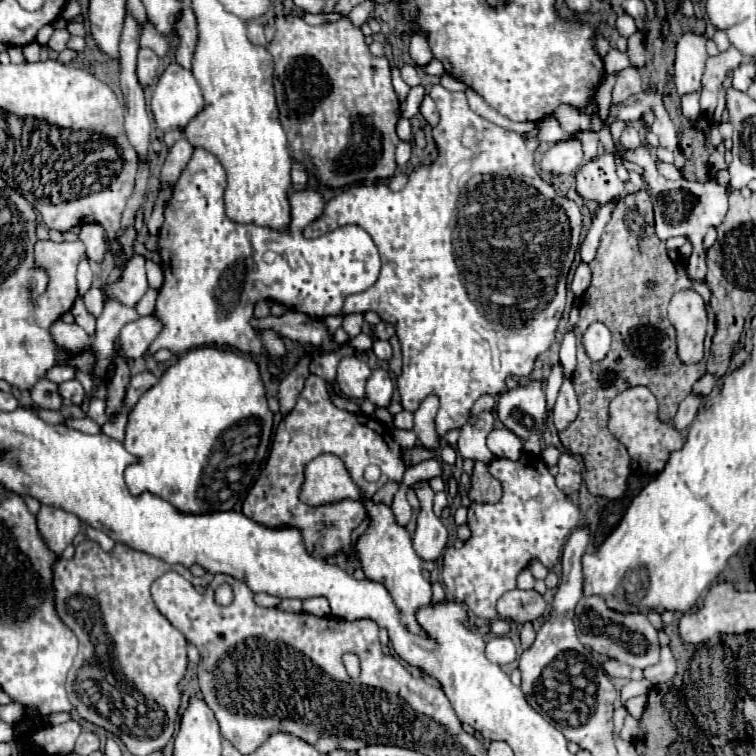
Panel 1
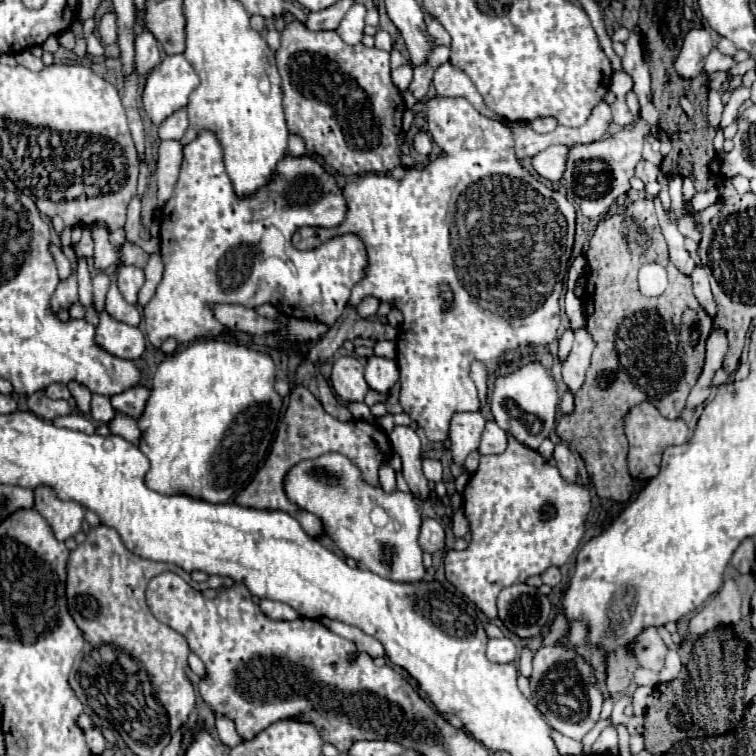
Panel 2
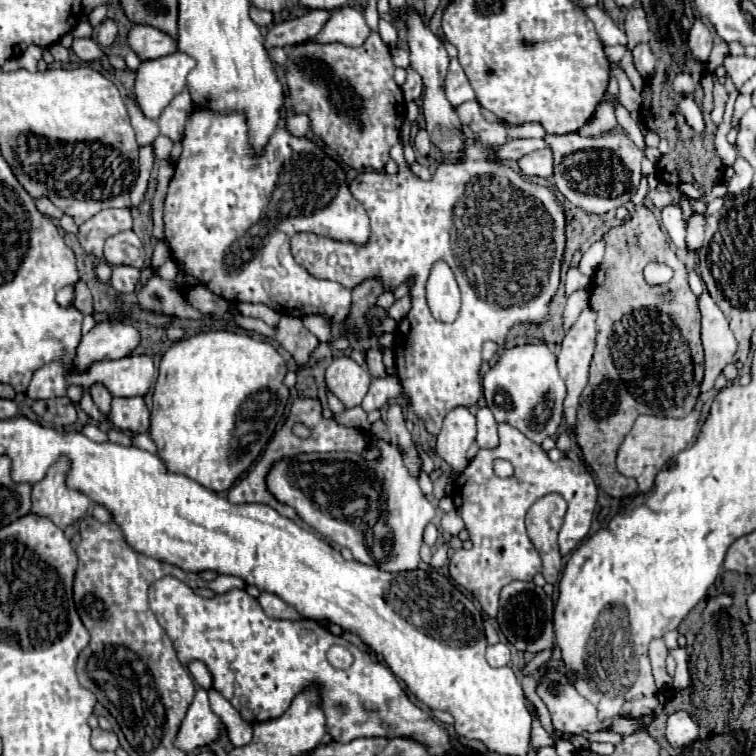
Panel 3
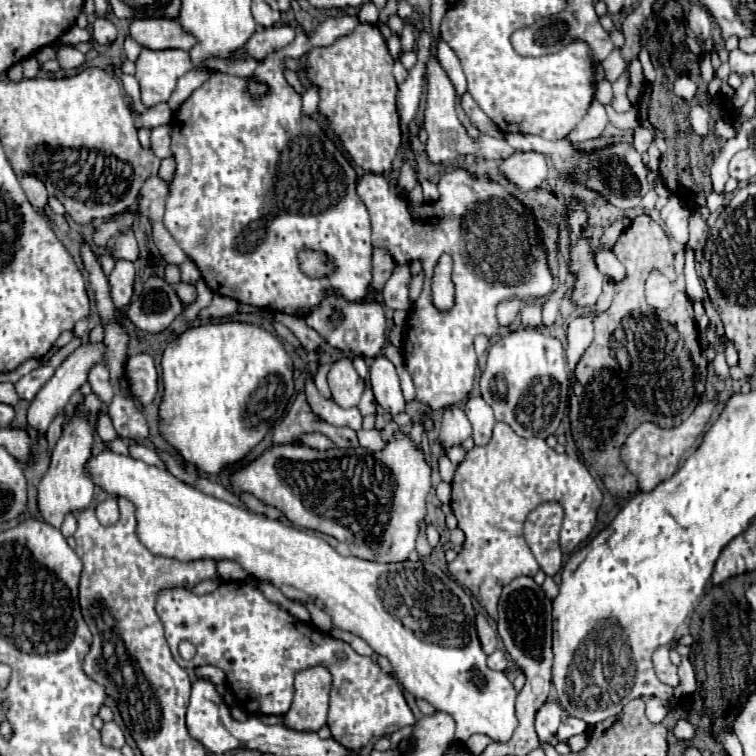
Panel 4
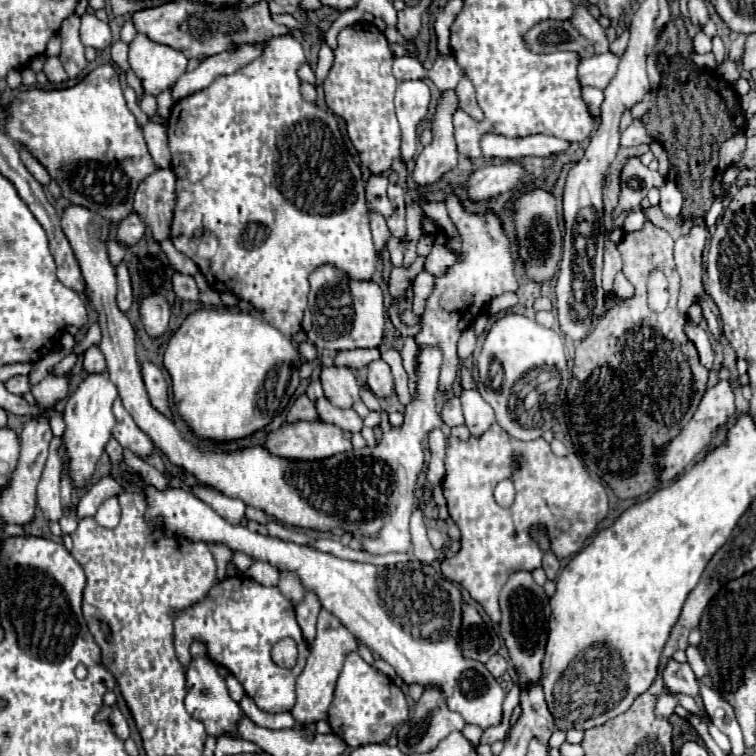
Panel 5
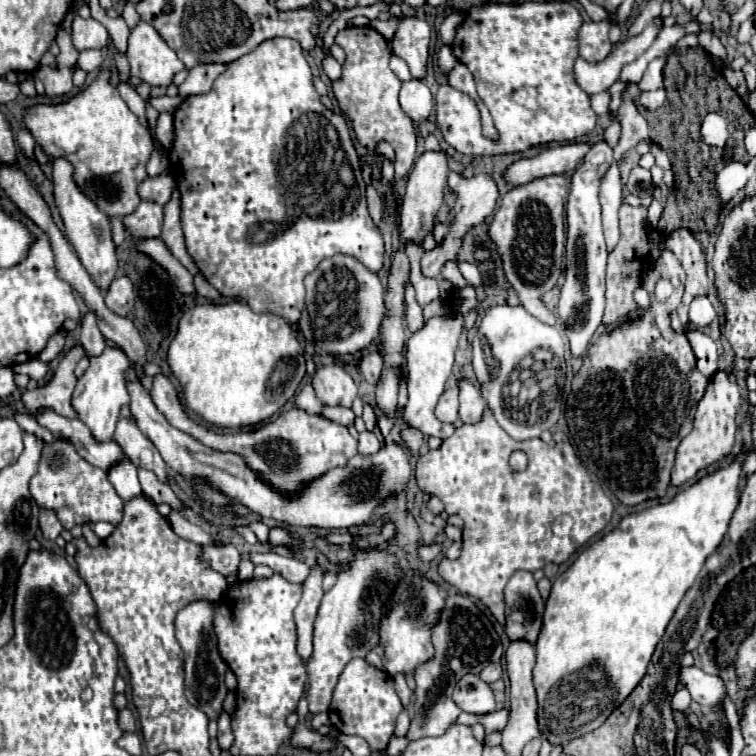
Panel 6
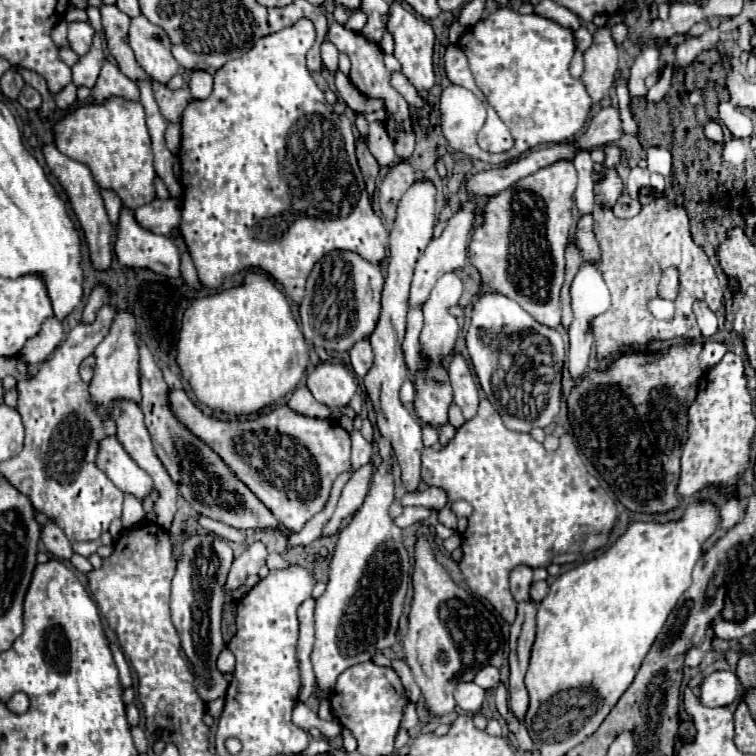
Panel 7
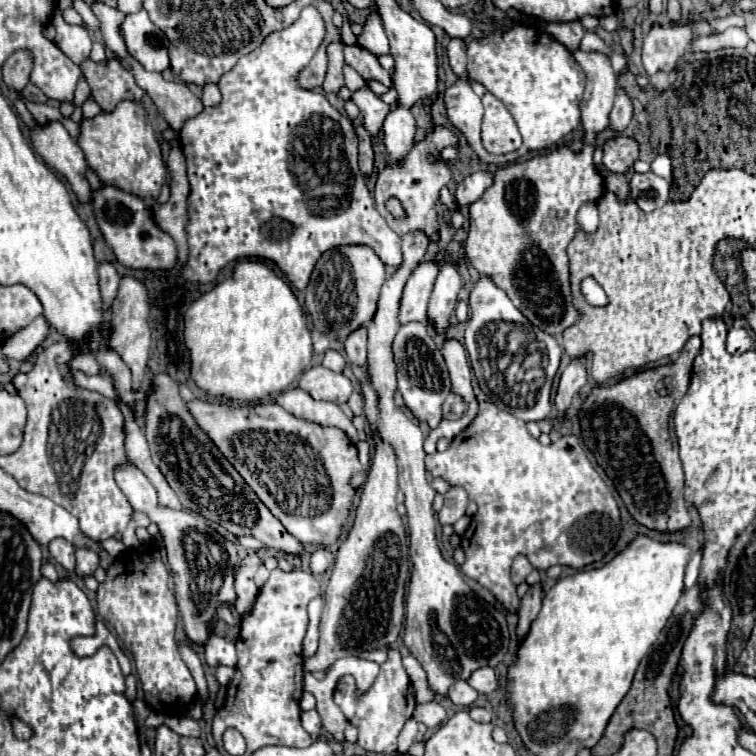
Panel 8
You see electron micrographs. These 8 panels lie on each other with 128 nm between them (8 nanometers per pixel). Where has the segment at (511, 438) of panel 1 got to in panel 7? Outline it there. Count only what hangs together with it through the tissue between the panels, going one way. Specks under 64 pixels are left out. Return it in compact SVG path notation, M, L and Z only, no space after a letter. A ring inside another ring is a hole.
M460 354L452 356L448 374L450 374L452 388L454 388L454 402L460 406L464 418L472 420L478 412L478 388L470 374L468 364L464 362L464 358Z

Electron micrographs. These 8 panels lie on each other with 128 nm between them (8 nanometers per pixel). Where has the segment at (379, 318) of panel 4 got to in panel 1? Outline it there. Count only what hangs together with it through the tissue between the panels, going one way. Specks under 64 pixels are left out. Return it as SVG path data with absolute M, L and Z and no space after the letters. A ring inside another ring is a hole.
M380 368L374 370L366 384L366 398L378 408L386 408L392 400L392 394L394 394L394 382L390 374Z

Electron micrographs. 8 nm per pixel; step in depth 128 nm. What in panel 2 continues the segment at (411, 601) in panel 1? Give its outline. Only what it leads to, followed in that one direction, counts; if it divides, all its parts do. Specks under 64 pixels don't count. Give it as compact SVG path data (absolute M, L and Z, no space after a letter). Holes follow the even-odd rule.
M322 454L312 460L302 460L286 476L286 494L302 510L322 518L326 534L334 544L352 560L358 568L376 572L394 582L418 584L424 580L422 550L418 546L420 532L420 510L414 494L394 492L386 494L382 488L372 488L360 476L360 470L344 454ZM374 506L382 506L390 520L384 528L378 528L370 520Z

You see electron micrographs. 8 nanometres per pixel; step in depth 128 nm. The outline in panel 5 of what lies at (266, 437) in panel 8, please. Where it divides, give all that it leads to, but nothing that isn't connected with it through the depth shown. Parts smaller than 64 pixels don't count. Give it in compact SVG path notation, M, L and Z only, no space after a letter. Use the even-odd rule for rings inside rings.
M142 362L142 378L144 378L144 384L146 384L146 392L148 392L148 398L150 398L150 404L166 414L170 418L170 410L168 410L168 392L166 392L166 380L164 380L164 374L158 366L154 366L152 362ZM326 422L282 424L264 444L272 454L294 460L320 460L352 450L344 430Z

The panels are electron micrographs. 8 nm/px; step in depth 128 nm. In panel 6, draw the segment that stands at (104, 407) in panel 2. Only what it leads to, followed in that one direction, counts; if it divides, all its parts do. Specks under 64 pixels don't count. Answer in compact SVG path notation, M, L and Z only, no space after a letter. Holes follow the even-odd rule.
M88 312L84 318L82 318L82 324L80 324L80 342L82 342L82 348L86 352L86 356L100 356L100 352L104 352L106 344L104 344L104 336L100 334L98 326L96 326L96 316L92 312Z

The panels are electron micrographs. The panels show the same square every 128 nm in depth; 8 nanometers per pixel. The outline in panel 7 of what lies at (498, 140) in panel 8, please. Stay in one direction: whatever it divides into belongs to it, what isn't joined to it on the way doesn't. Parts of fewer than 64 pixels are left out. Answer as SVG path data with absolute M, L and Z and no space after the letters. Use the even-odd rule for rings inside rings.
M450 44L450 46L446 48L446 56L444 56L444 60L446 60L446 76L448 76L448 80L450 80L452 84L458 84L458 86L464 86L464 88L472 90L482 102L486 102L484 94L476 88L474 76L472 76L470 68L468 68L466 54L464 54L458 46ZM486 104L488 110L488 118L486 124L482 126L480 134L478 134L478 144L482 150L486 152L506 152L514 146L512 134L508 130L508 126L498 118L498 114L494 112L494 108L490 104Z

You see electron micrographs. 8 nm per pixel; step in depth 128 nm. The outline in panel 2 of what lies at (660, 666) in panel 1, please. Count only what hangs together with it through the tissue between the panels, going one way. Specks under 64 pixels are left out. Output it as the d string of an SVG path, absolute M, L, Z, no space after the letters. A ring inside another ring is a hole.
M670 650L668 656L666 656L664 668L658 672L658 680L660 682L670 682L678 676L678 672L680 672L680 656L678 656L678 652Z

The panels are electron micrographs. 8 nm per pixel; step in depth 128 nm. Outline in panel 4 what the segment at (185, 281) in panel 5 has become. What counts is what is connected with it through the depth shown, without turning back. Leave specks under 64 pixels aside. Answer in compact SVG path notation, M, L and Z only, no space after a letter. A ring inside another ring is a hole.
M180 282L180 284L176 284L174 288L176 288L176 292L178 292L178 298L180 298L186 306L192 304L192 302L196 300L196 296L198 296L196 286L192 286L192 284L184 284L184 282Z

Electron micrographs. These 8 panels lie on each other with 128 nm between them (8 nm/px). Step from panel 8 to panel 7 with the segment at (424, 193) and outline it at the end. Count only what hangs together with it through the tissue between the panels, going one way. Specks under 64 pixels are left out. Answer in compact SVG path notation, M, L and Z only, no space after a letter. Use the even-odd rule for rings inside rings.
M400 162L398 166L392 166L388 176L382 180L382 184L380 184L378 189L379 203L380 208L382 208L382 214L384 214L388 224L392 224L394 218L396 218L396 206L398 206L402 194L416 180L418 180L418 174L406 162Z

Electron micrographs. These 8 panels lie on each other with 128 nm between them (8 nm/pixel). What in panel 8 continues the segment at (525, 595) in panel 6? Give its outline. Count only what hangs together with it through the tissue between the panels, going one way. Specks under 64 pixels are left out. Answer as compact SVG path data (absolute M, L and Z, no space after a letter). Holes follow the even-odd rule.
M518 556L514 560L514 564L512 564L512 582L514 582L514 586L522 584L530 572L532 572L532 564L528 562L528 558L526 556Z

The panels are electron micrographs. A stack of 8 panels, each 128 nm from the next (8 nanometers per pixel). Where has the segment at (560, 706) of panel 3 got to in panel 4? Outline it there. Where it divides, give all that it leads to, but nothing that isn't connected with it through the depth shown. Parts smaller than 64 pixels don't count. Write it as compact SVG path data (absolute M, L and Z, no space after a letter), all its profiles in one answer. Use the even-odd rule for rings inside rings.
M562 708L562 726L558 728L558 740L568 740L570 736L576 736L576 734L582 734L588 730L588 724L584 724L584 720L572 716L566 708Z

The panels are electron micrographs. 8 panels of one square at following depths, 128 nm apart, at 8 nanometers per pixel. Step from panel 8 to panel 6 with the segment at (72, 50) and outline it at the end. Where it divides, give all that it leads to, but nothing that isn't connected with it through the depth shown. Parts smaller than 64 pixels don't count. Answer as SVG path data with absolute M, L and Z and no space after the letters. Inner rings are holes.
M76 14L72 26L72 44L78 52L86 48L106 48L108 46L108 30L94 18L80 18Z

